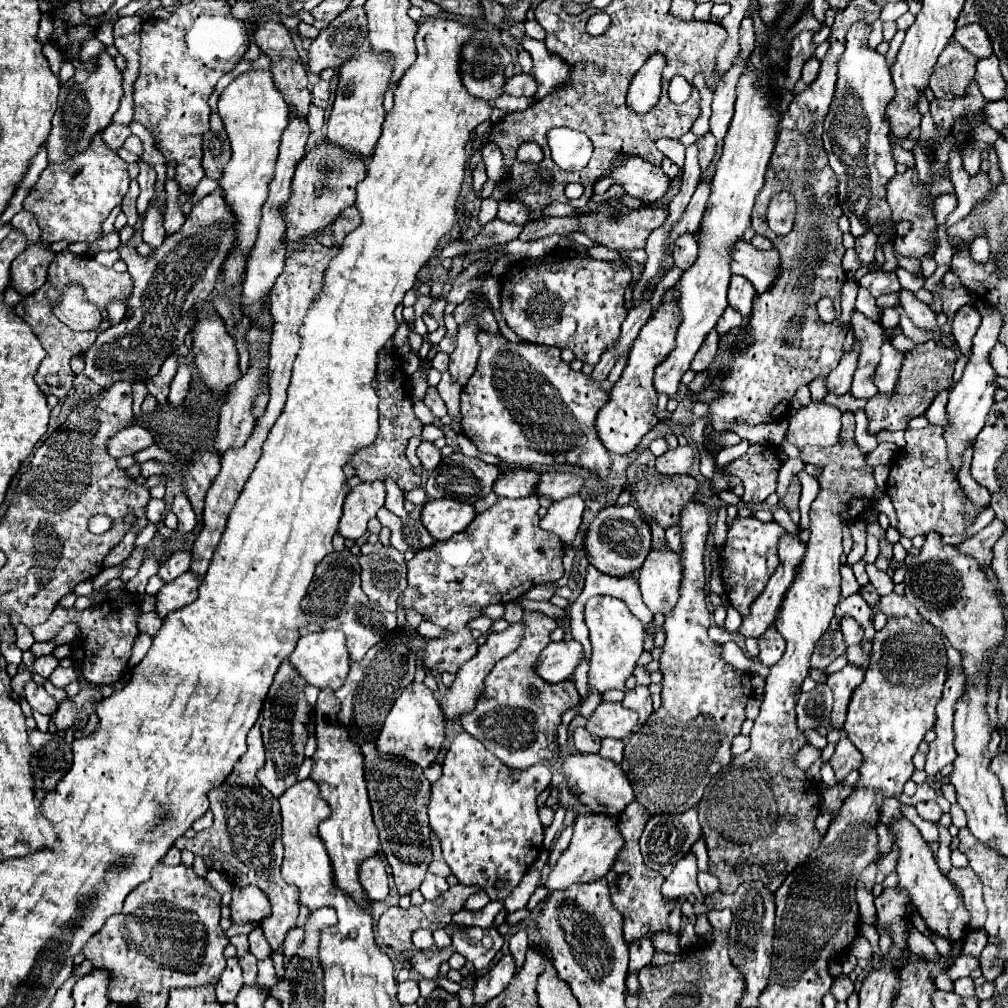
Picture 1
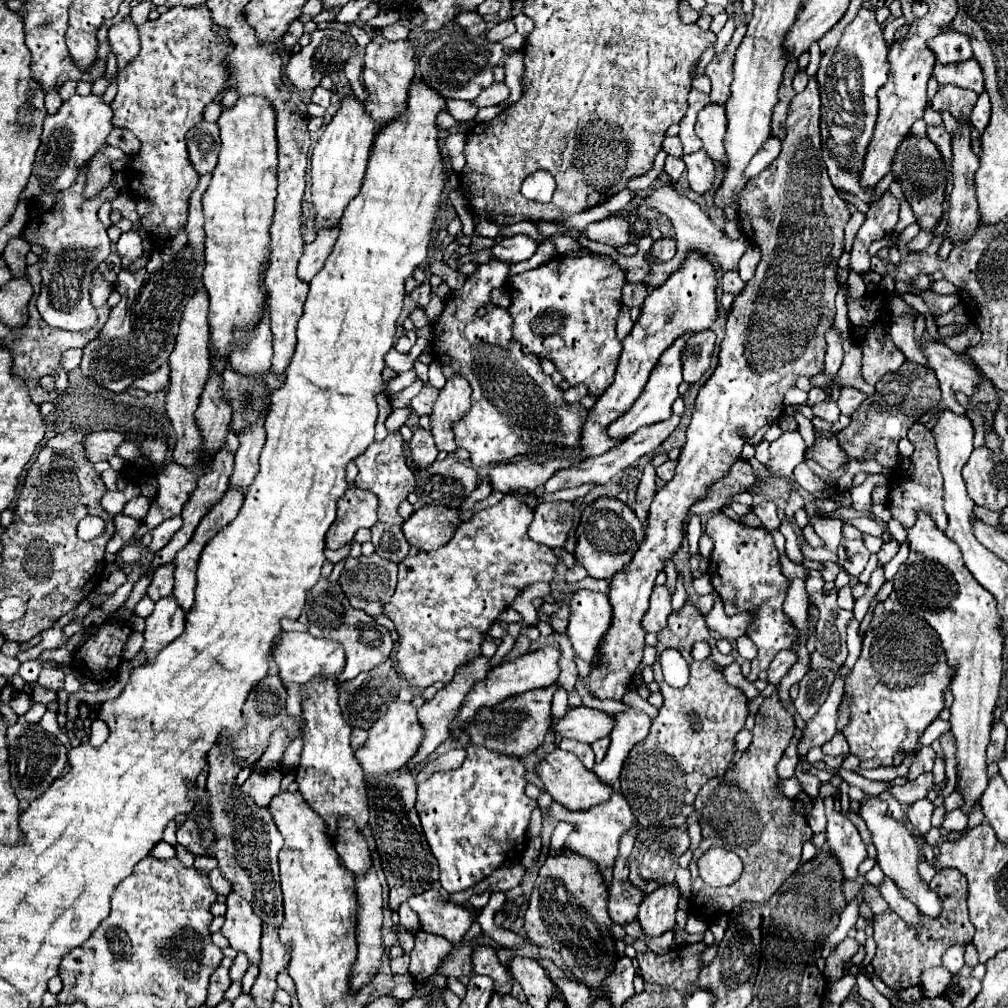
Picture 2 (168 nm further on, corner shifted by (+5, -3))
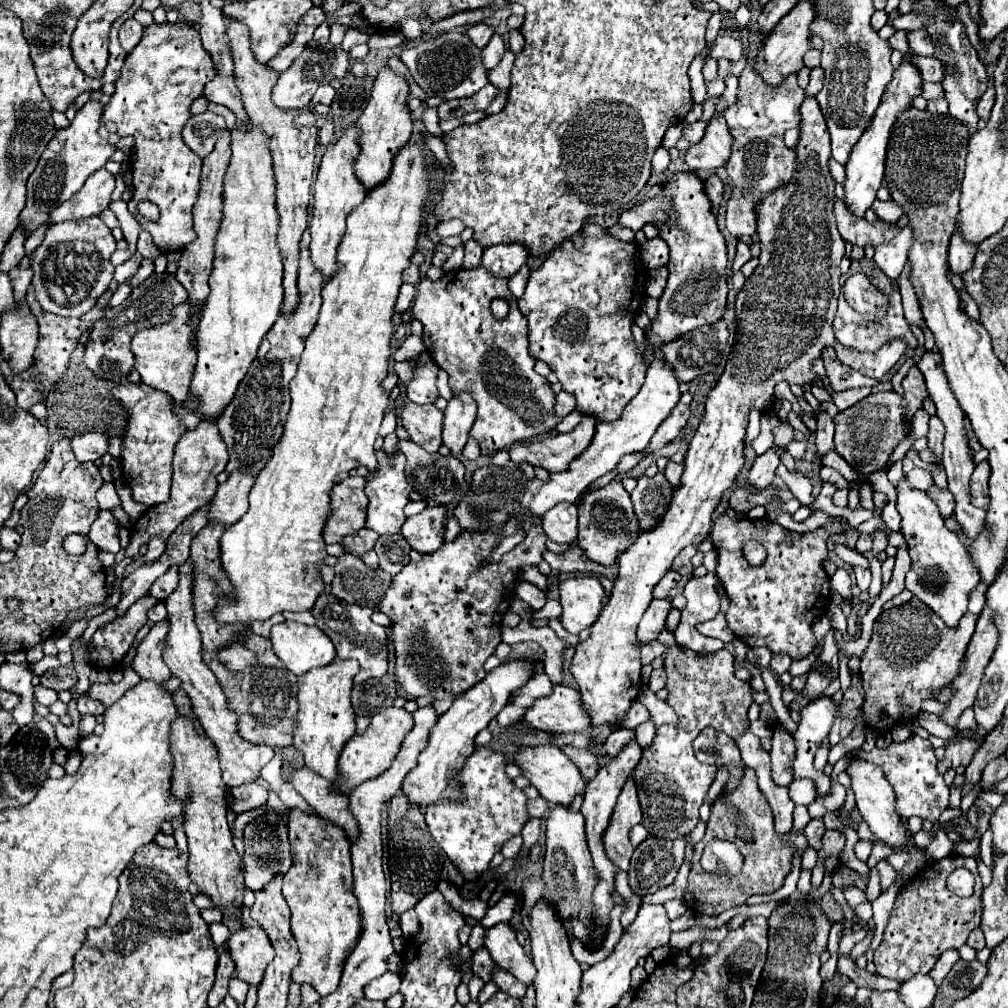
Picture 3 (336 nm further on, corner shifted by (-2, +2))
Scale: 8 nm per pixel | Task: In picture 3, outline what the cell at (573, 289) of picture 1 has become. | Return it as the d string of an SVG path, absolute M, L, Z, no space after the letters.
M598 223L584 225L582 233L586 237L582 249L574 249L572 241L566 241L558 251L554 251L554 255L544 259L540 269L530 273L526 293L518 299L518 309L528 319L530 355L550 365L562 389L576 397L576 409L596 421L614 421L622 413L622 407L626 407L628 399L642 387L648 369L632 337L634 315L628 315L626 311L628 301L636 297L638 309L638 301L646 295L646 269L640 261L638 245L614 239L608 229Z

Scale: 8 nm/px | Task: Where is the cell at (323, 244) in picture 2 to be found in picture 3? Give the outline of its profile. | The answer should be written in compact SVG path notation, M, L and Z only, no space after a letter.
M308 249L300 251L298 291L300 291L298 307L292 313L282 313L266 335L268 341L272 343L270 351L266 353L266 359L256 359L256 365L250 367L250 371L238 385L234 401L230 403L230 407L226 407L226 411L218 419L218 431L230 453L230 461L226 465L228 473L244 467L256 477L268 465L272 449L282 437L286 415L290 411L288 383L296 375L298 359L304 351L304 341L312 333L322 305L322 297L320 297L322 275L318 275L316 267L310 263Z

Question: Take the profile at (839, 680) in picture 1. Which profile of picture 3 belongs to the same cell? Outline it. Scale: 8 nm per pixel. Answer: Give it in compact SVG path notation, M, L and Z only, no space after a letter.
M822 697L810 701L800 709L800 723L796 733L792 735L796 741L796 759L794 759L794 777L806 777L816 783L816 799L830 795L832 779L824 773L818 773L812 765L822 739L828 737L830 727L834 723L834 701L830 697Z

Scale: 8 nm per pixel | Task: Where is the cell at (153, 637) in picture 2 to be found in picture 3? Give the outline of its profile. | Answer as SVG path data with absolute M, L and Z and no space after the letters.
M160 621L156 623L150 633L142 639L142 643L136 647L136 657L132 659L132 669L140 675L140 679L150 679L156 683L168 681L170 669L162 661L162 643L168 631L168 623Z

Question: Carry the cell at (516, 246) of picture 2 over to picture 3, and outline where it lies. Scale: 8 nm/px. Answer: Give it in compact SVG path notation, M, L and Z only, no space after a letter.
M502 243L484 249L482 267L496 277L512 277L520 271L522 265L526 265L526 259L528 255L526 251L522 251L522 247L518 247L518 243Z

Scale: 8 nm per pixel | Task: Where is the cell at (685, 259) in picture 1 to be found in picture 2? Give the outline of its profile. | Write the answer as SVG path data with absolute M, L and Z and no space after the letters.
M663 238L663 240L657 240L651 248L655 252L655 256L659 258L659 262L667 262L675 256L675 240L673 238Z

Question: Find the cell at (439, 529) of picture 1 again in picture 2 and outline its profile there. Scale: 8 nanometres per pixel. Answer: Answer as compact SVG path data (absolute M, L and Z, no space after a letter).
M423 506L403 522L403 534L413 548L431 552L447 544L459 526L459 510L443 506Z

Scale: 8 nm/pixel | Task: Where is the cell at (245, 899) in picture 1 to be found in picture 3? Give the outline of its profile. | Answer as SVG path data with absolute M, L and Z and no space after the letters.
M260 927L238 929L228 939L228 945L238 979L246 981L248 985L260 985L264 969L274 959L274 949L268 941L266 931Z

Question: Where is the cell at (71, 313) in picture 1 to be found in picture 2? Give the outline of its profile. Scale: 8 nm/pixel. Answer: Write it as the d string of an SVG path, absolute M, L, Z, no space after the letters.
M87 164L77 168L77 180L67 190L59 192L45 192L29 202L29 210L43 210L43 212L29 212L27 228L23 230L23 238L31 244L39 244L47 250L47 256L41 260L41 276L43 286L37 298L37 308L43 320L61 330L83 332L91 330L97 324L97 312L89 302L89 284L91 272L107 260L111 252L111 240L107 236L107 228L99 222L97 210L105 200L115 200L119 196L119 188L115 180L111 180L99 194L87 198L85 192L87 180Z

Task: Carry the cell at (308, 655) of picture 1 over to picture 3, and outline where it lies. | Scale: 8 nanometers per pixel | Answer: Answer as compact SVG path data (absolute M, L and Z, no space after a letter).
M284 621L272 627L270 641L278 659L294 675L302 675L314 667L324 667L336 657L332 641L316 625L310 627L296 621Z

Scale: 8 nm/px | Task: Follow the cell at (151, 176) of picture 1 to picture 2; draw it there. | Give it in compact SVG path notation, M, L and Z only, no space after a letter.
M135 228L121 234L121 238L117 240L117 252L121 256L131 258L131 260L135 260L135 258L141 256L141 252L143 252L141 250L141 236L139 236L139 232Z

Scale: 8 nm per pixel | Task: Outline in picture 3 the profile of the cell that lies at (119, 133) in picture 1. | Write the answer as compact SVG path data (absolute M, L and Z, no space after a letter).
M106 169L96 171L84 183L82 191L74 193L58 211L54 213L54 223L62 221L82 221L100 215L110 205L110 195L114 191L114 175Z

